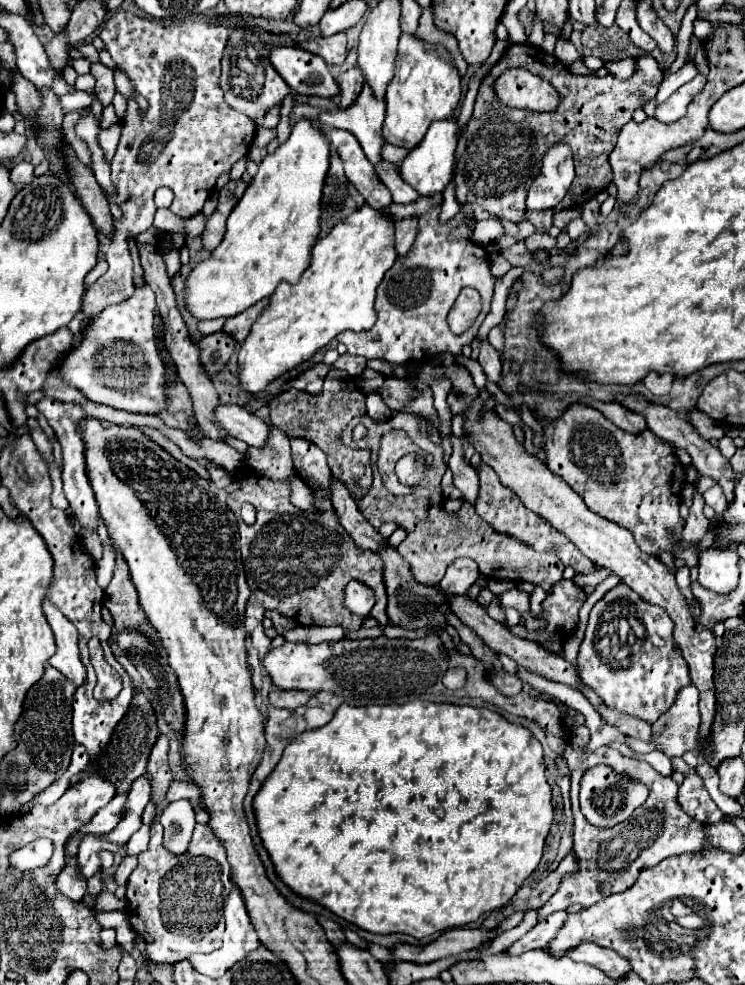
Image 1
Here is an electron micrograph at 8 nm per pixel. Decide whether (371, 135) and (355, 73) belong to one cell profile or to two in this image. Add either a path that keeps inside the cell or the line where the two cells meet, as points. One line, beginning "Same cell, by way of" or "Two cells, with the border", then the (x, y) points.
Two cells, with the border (339, 109), (346, 109), (348, 106), (351, 106), (352, 102), (355, 102), (356, 98), (360, 95), (365, 83)

